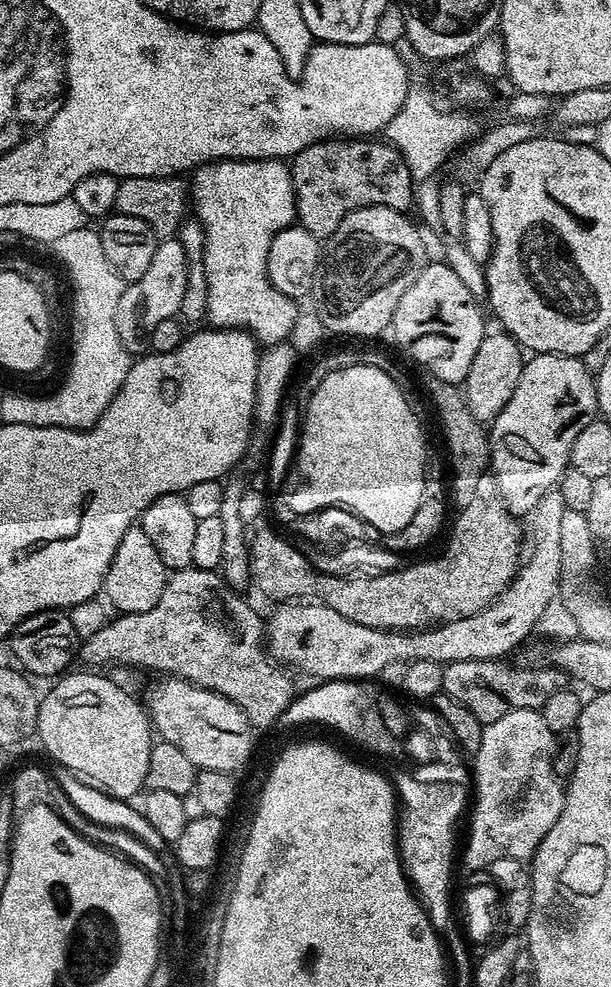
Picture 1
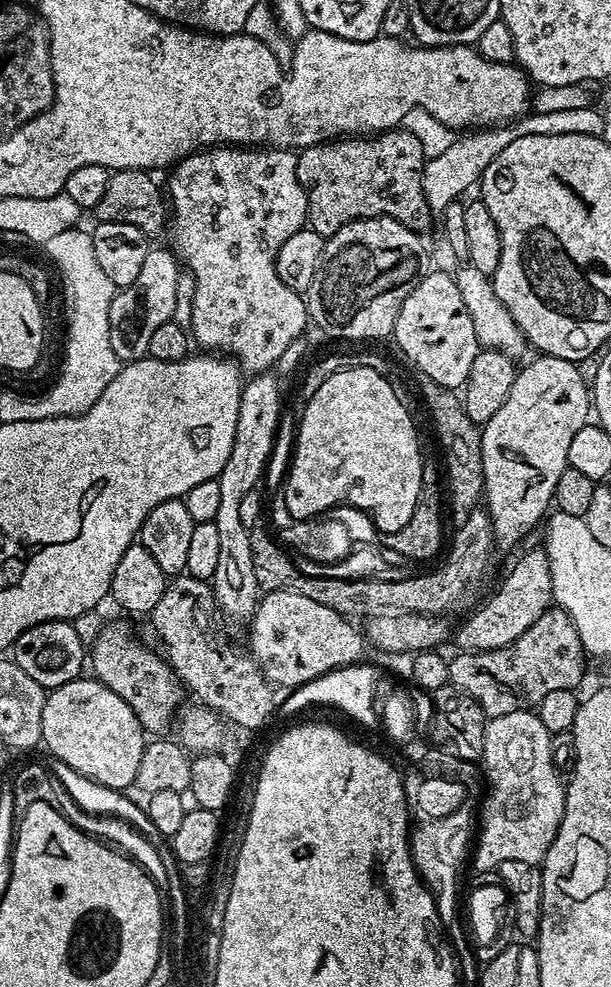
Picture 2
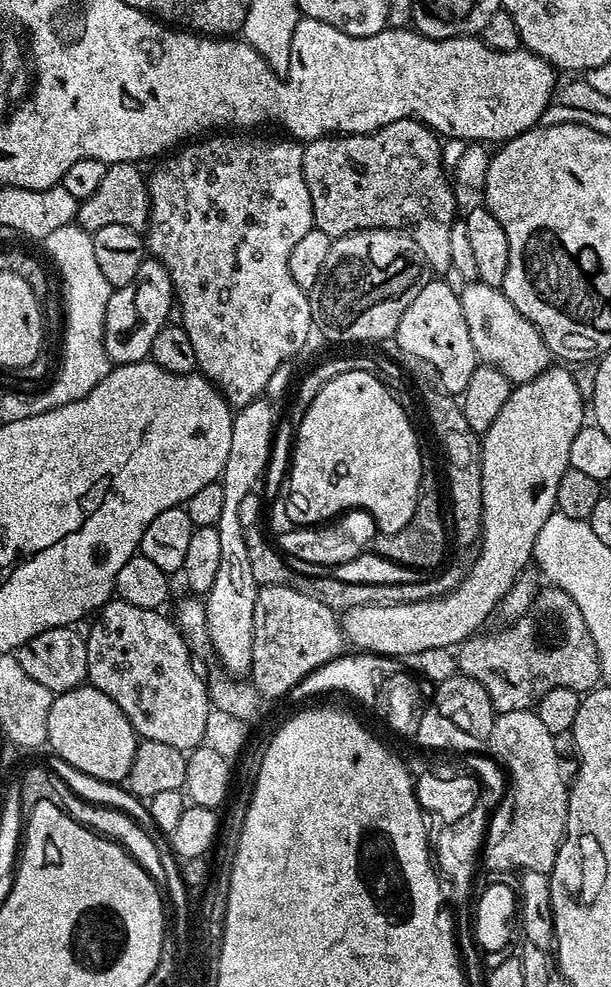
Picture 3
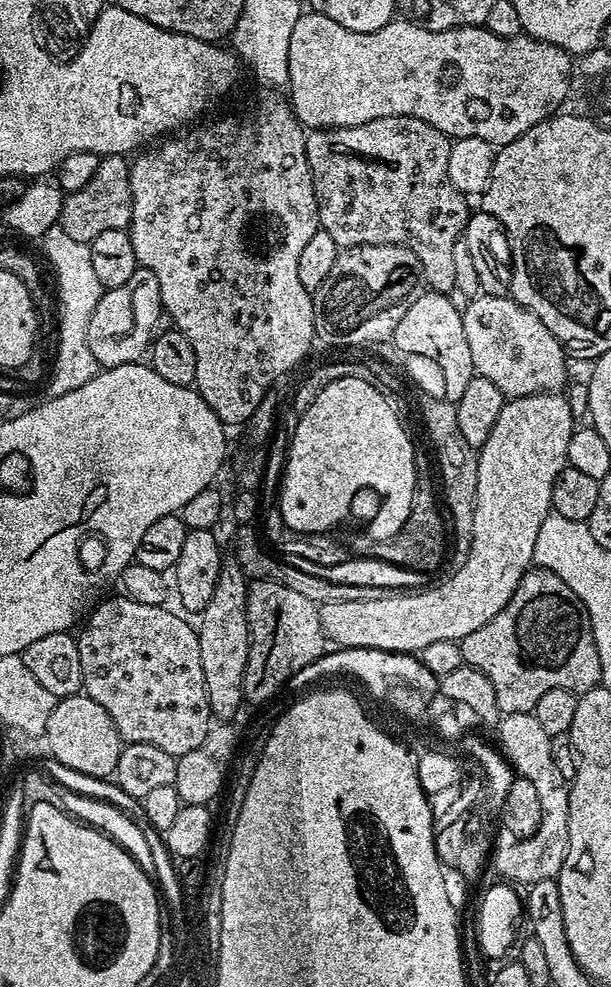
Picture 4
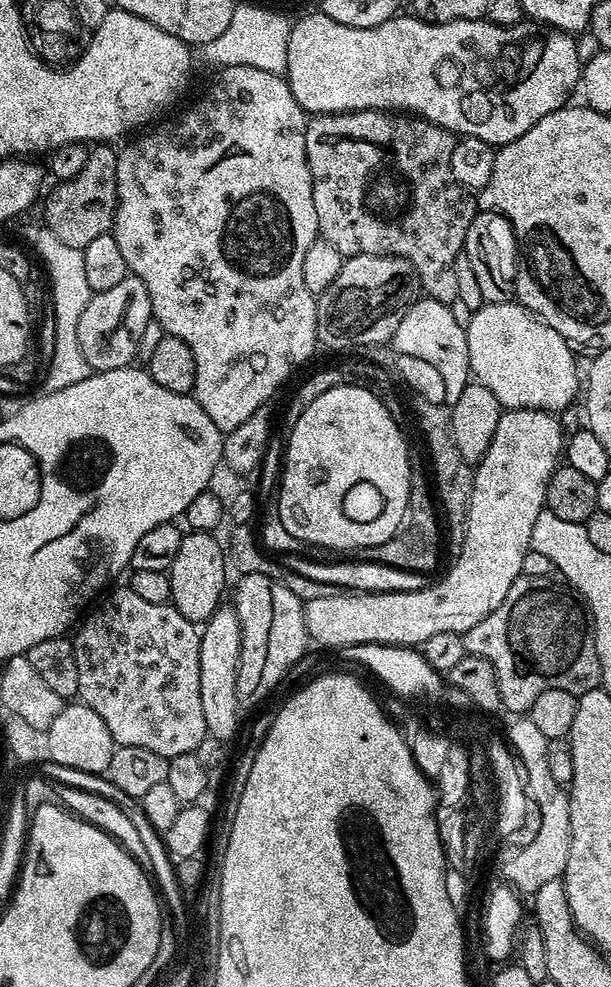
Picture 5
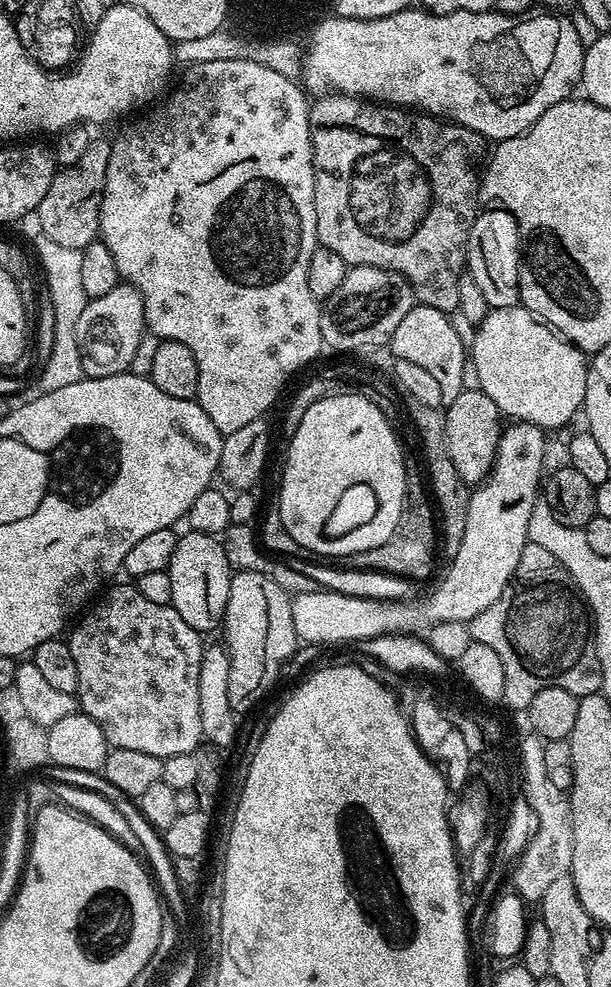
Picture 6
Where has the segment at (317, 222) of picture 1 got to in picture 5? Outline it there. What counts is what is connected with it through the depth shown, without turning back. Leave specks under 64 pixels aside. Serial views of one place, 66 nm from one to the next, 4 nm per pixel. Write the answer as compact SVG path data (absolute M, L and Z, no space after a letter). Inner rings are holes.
M371 108L365 112L329 112L316 114L308 121L306 130L306 158L312 175L312 193L314 194L314 214L318 218L319 235L330 242L330 246L338 246L345 258L358 254L374 254L375 256L401 256L414 266L420 279L420 286L425 297L451 305L458 294L458 278L452 267L456 257L464 250L466 230L470 230L470 222L478 211L477 201L473 193L455 180L451 173L451 155L457 143L457 137L447 132L442 126L422 120L412 114L393 114L387 110Z

